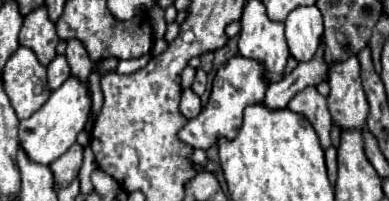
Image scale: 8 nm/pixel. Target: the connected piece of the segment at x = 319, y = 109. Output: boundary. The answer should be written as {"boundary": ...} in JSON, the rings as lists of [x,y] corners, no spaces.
{"boundary":[[[304,88],[300,90],[288,104],[290,110],[296,110],[298,114],[304,114],[314,130],[318,132],[318,138],[320,138],[320,144],[322,148],[326,150],[330,146],[330,128],[332,128],[332,116],[328,112],[328,102],[326,98],[314,88]]]}

